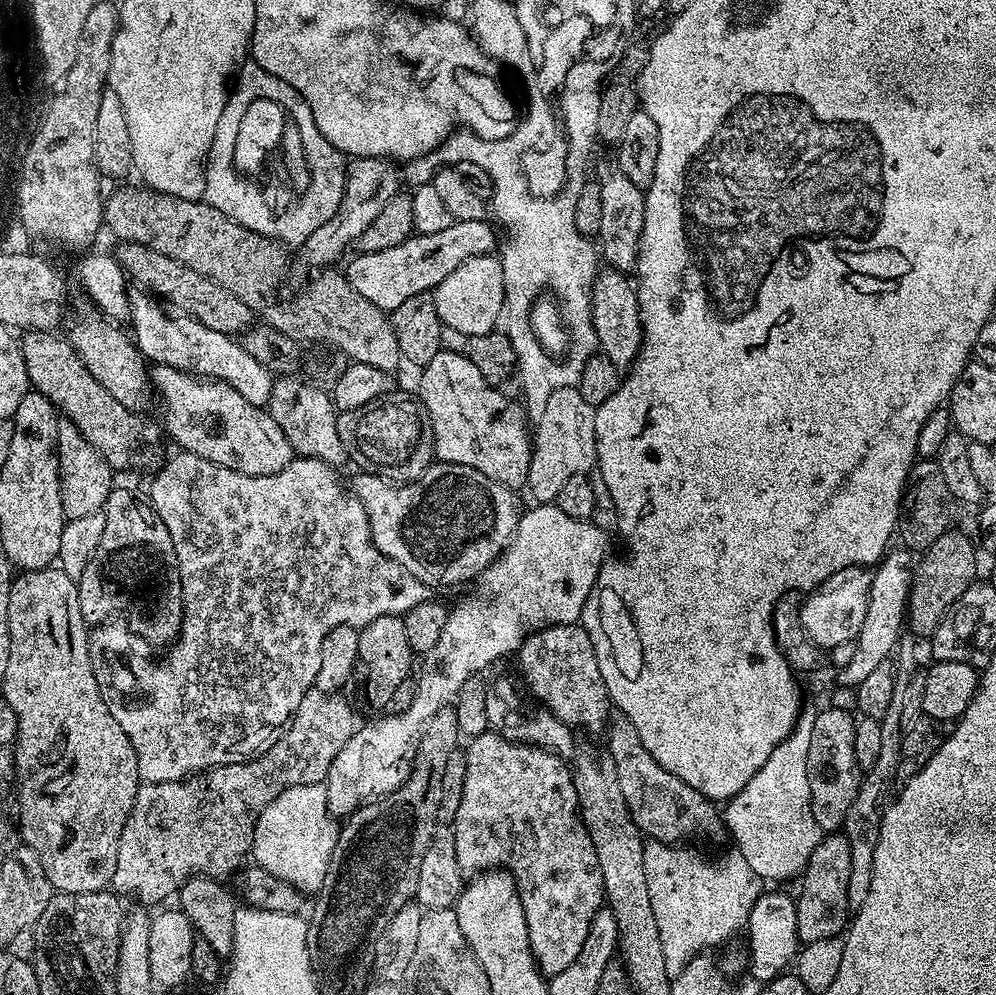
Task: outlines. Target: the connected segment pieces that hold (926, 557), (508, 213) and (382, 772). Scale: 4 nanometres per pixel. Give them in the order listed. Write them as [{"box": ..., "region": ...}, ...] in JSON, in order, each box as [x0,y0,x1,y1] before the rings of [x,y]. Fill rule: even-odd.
[{"box":[906,530,977,638],"region":[[[949,530],[929,548],[924,549],[915,565],[912,584],[909,586],[906,624],[911,635],[916,638],[931,638],[938,630],[944,615],[952,608],[952,603],[977,579],[977,545],[962,532]]]},{"box":[402,130,598,422],"region":[[[457,130],[451,136],[447,136],[439,146],[430,154],[419,156],[414,160],[409,160],[403,165],[402,180],[409,189],[415,190],[424,184],[431,184],[432,176],[437,168],[445,166],[459,166],[464,163],[474,163],[482,166],[492,179],[493,192],[490,199],[490,208],[502,223],[508,227],[508,237],[503,237],[502,247],[498,252],[498,259],[502,266],[502,278],[504,279],[504,310],[506,313],[506,335],[514,346],[516,355],[516,372],[518,380],[520,376],[520,388],[524,391],[523,407],[527,415],[533,421],[538,422],[542,418],[542,410],[546,410],[546,398],[554,394],[554,390],[577,387],[582,378],[582,366],[591,356],[597,355],[598,345],[594,326],[592,325],[592,284],[596,281],[598,267],[596,268],[596,258],[598,262],[598,248],[595,243],[591,244],[589,237],[574,226],[574,205],[578,203],[578,191],[561,190],[556,196],[538,197],[528,188],[527,184],[512,184],[512,160],[520,160],[520,154],[524,150],[516,152],[512,148],[512,139],[509,136],[501,140],[487,140],[478,134],[467,130]],[[543,288],[552,288],[556,295],[556,300],[560,303],[560,312],[564,315],[564,320],[568,323],[568,336],[572,341],[568,344],[568,357],[559,364],[554,357],[548,356],[546,349],[540,345],[540,340],[536,337],[536,332],[532,329],[532,320],[528,315],[532,312],[532,303],[536,300],[536,295]]]},{"box":[326,503,609,818],"region":[[[537,503],[523,513],[504,553],[498,557],[475,581],[472,593],[465,600],[460,600],[449,611],[446,626],[442,629],[442,638],[438,638],[438,646],[423,657],[424,665],[419,665],[415,677],[417,693],[409,709],[405,712],[392,712],[381,720],[370,724],[361,723],[353,732],[350,742],[338,750],[338,758],[330,766],[326,777],[328,789],[328,811],[337,818],[347,818],[352,813],[381,796],[390,794],[408,777],[412,769],[409,757],[416,750],[416,743],[424,733],[426,722],[438,714],[438,710],[449,707],[455,701],[462,682],[471,676],[480,676],[483,668],[488,668],[499,656],[513,655],[514,649],[523,644],[529,635],[537,630],[548,628],[552,624],[574,624],[580,620],[584,603],[594,582],[600,573],[600,567],[609,559],[608,536],[592,520],[579,520],[562,514],[556,503]]]}]

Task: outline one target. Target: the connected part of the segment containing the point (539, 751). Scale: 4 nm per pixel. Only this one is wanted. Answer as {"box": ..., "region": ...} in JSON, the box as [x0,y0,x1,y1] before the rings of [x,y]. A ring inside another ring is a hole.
{"box":[454,731,605,978],"region":[[[494,731],[483,732],[480,736],[473,736],[467,741],[464,761],[466,762],[466,786],[462,786],[462,802],[458,806],[458,814],[454,821],[454,851],[458,853],[458,870],[461,877],[471,878],[489,870],[503,870],[514,878],[516,889],[524,902],[524,913],[530,934],[530,950],[534,954],[540,973],[546,978],[562,974],[578,954],[582,954],[582,946],[590,934],[590,926],[596,915],[605,907],[604,883],[602,870],[598,866],[598,854],[594,854],[594,842],[590,842],[590,834],[580,817],[578,798],[572,781],[572,768],[561,757],[553,756],[545,748],[533,748],[531,744],[513,744],[512,741],[502,738]]]}

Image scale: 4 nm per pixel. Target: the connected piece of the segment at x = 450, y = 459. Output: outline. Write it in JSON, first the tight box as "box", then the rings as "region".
{"box":[418,350,532,490],"region":[[[442,350],[434,354],[434,358],[430,358],[428,364],[423,365],[421,372],[424,373],[420,376],[418,399],[428,411],[432,423],[432,447],[435,459],[446,464],[461,464],[476,468],[478,474],[486,474],[486,478],[502,486],[513,490],[523,489],[528,483],[532,457],[532,436],[525,409],[519,403],[511,404],[500,393],[501,389],[486,382],[486,378],[482,378],[482,373],[478,371],[478,366],[474,366],[474,362],[470,362],[470,358],[462,354]]]}

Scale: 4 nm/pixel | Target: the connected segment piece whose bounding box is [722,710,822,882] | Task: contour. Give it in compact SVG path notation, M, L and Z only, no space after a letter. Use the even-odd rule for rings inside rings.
M813 711L801 713L791 734L775 747L758 774L739 794L727 801L722 814L725 829L736 843L735 851L750 862L750 870L765 882L795 881L810 862L810 854L814 854L814 846L818 846L822 835L810 806L809 774L806 773L814 716Z

